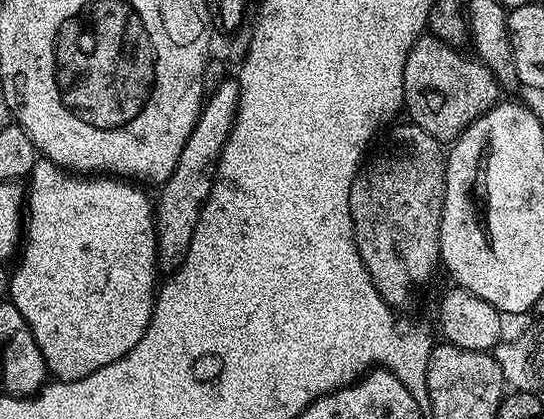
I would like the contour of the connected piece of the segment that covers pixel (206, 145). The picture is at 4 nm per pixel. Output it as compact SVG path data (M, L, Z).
M229 79L218 87L218 91L207 94L204 108L200 111L200 118L190 131L190 139L186 139L186 147L182 147L182 155L178 155L178 167L170 175L170 179L159 186L158 193L164 201L157 200L154 205L156 215L156 251L161 262L164 261L169 267L175 266L186 255L190 247L190 239L194 235L194 227L198 227L200 212L204 210L204 200L212 190L212 179L216 176L216 162L220 159L220 152L224 149L226 139L232 133L232 124L236 118L236 108L240 98L240 82Z

